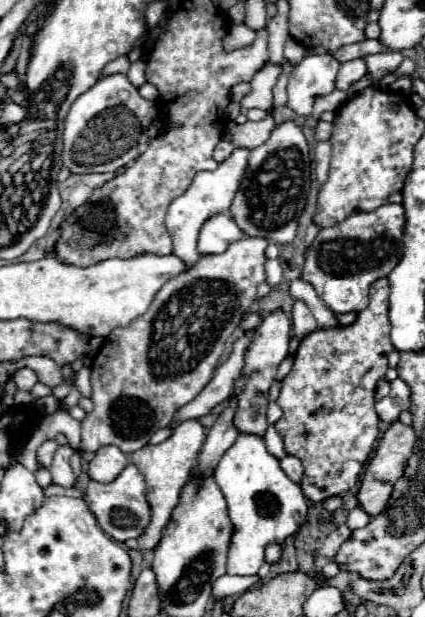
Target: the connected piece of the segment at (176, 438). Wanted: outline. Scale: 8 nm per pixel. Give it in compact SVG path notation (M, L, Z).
M190 419L190 421L182 421L174 429L170 439L166 439L158 445L144 445L142 449L138 449L130 455L130 461L144 475L146 501L148 501L150 511L152 511L150 523L146 525L144 533L138 537L138 545L140 545L142 551L152 551L160 543L164 527L166 527L166 523L170 519L170 513L172 513L172 509L178 501L180 489L184 487L184 483L188 481L188 477L192 473L192 467L196 465L196 457L202 449L202 443L204 443L204 427L196 419Z

